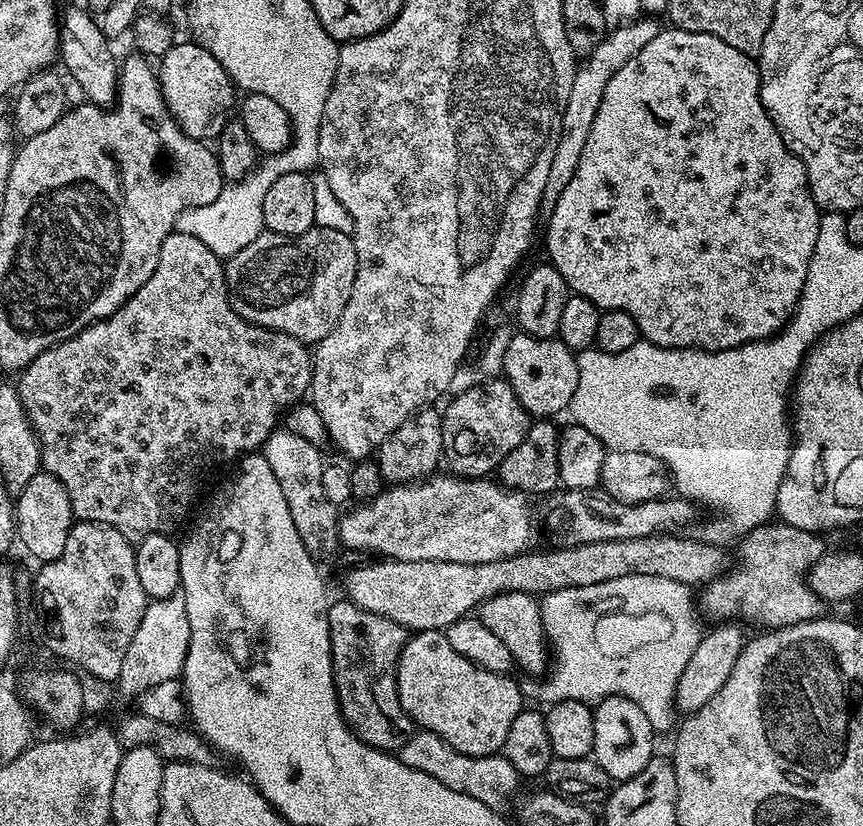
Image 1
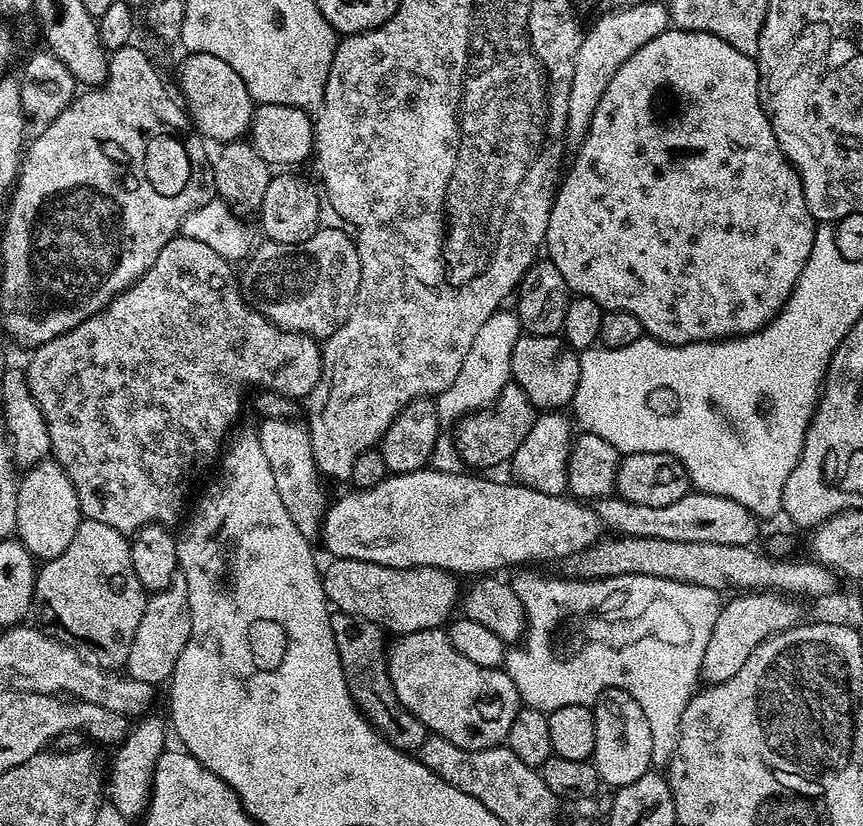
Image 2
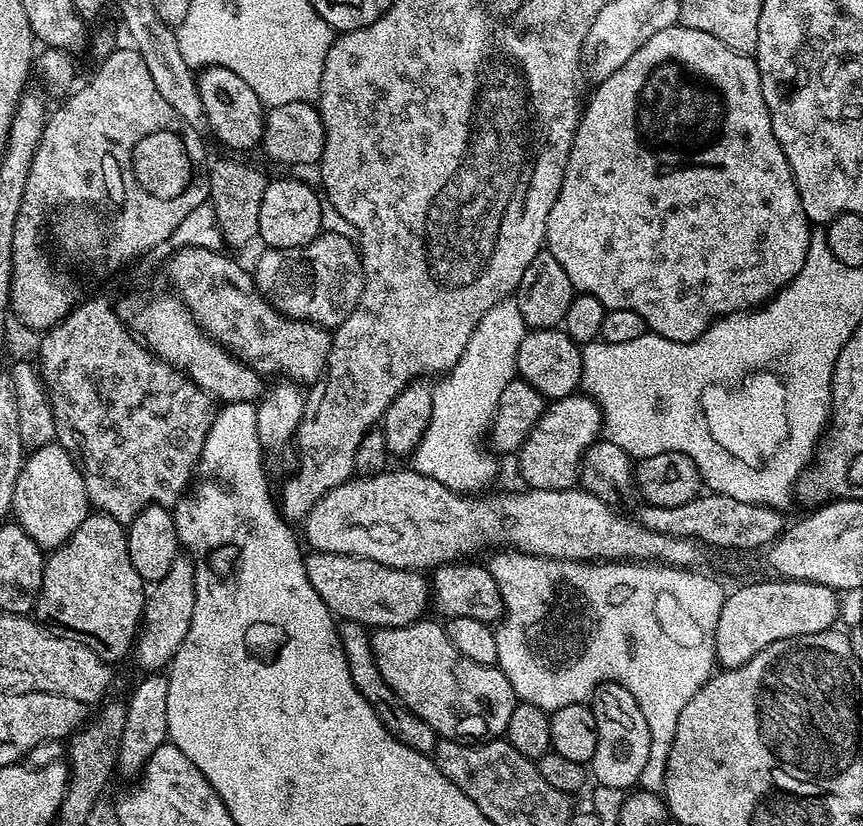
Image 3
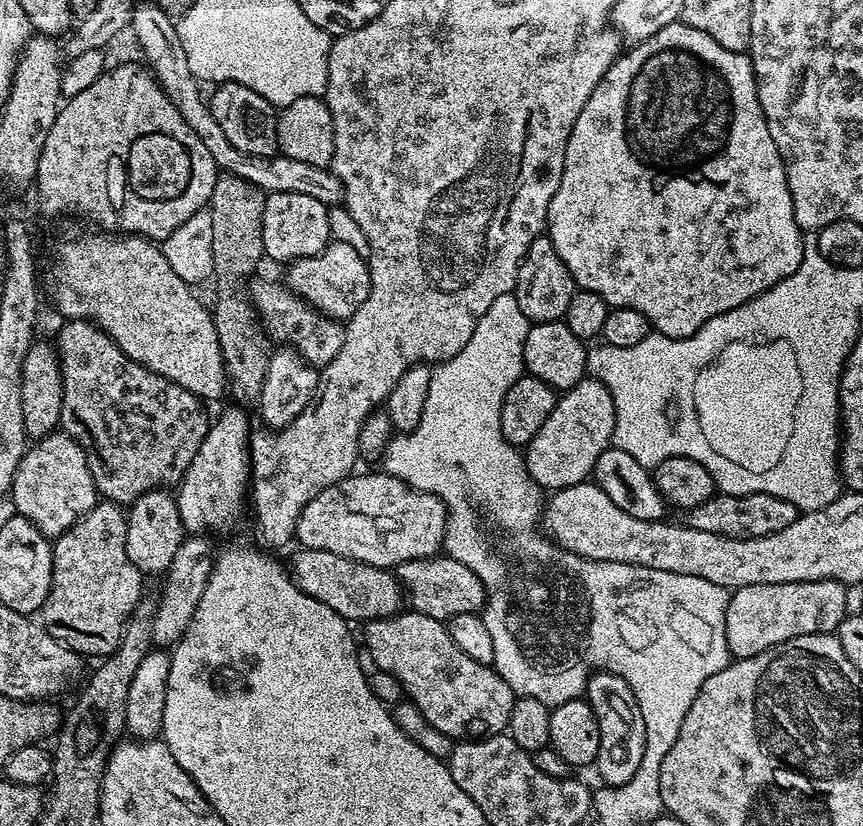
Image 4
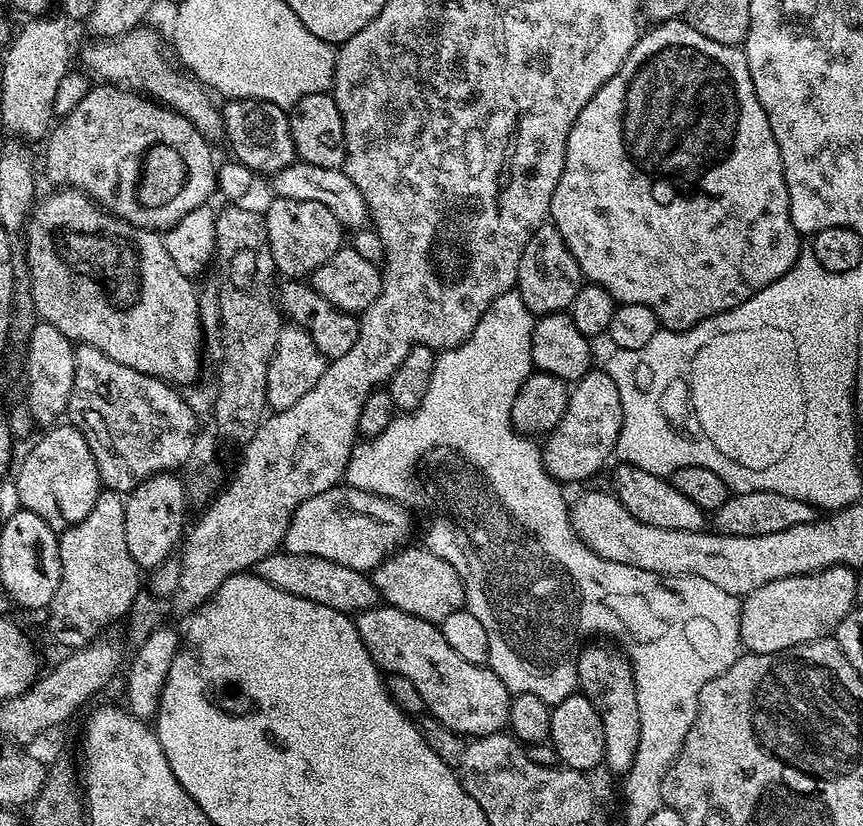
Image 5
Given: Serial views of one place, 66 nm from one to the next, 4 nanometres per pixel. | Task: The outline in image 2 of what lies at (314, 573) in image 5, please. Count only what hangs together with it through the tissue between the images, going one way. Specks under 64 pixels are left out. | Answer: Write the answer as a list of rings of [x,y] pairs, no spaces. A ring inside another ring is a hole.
[[[339,558],[331,562],[322,572],[329,605],[337,612],[366,618],[388,634],[405,636],[418,630],[444,628],[453,615],[452,607],[455,604],[457,607],[462,596],[462,588],[456,585],[457,577],[441,568],[391,568],[378,562]]]

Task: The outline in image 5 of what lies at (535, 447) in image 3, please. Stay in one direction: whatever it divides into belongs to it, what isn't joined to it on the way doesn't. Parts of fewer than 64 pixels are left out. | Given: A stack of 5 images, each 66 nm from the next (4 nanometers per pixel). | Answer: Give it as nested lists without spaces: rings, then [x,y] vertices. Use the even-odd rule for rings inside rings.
[[[589,370],[582,379],[575,381],[574,387],[568,393],[566,414],[558,422],[556,428],[547,433],[542,444],[544,468],[561,485],[576,484],[579,480],[588,480],[616,450],[618,434],[622,426],[622,398],[618,398],[618,386],[614,386],[614,378],[606,370]]]

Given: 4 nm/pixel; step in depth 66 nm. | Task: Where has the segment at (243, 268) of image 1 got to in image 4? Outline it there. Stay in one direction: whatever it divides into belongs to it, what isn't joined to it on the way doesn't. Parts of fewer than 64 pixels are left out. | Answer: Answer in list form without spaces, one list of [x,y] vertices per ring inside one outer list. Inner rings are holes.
[[[332,240],[327,248],[310,258],[291,261],[287,265],[286,286],[295,296],[301,296],[313,308],[324,312],[334,320],[346,322],[366,302],[372,285],[372,275],[365,257],[360,256],[353,246]]]

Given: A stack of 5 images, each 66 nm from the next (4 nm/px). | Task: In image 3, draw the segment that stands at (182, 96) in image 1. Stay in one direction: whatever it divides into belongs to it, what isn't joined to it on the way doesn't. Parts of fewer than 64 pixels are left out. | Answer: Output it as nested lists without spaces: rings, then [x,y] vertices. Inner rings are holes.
[[[222,66],[203,69],[196,81],[202,94],[202,110],[206,110],[208,128],[228,148],[236,152],[244,152],[247,148],[261,147],[264,139],[264,118],[266,105],[234,74],[234,70],[226,70]]]

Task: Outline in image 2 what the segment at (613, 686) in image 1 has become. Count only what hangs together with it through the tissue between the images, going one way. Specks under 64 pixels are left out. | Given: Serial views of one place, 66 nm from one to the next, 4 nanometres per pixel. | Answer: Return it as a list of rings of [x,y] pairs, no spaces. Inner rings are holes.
[[[532,570],[517,571],[515,573],[515,575],[517,574],[516,580],[511,581],[512,589],[515,590],[520,599],[520,605],[524,607],[526,631],[519,646],[512,646],[507,649],[502,665],[503,671],[507,672],[514,682],[521,701],[529,708],[536,708],[539,712],[549,713],[562,706],[595,705],[597,699],[604,695],[607,688],[622,690],[626,694],[630,694],[630,698],[634,698],[634,702],[638,702],[638,706],[642,706],[642,714],[646,714],[646,722],[650,722],[653,765],[667,765],[674,754],[676,743],[680,737],[682,710],[686,710],[690,698],[698,688],[702,654],[706,654],[706,642],[710,642],[710,634],[714,634],[714,622],[718,622],[718,614],[722,607],[721,593],[714,589],[707,589],[706,586],[683,584],[670,578],[650,578],[642,574],[622,574],[616,578],[606,578],[605,580],[570,580],[557,578],[555,575],[553,575],[554,577],[539,576],[536,572],[528,571]]]

